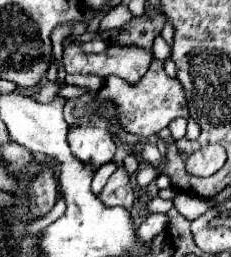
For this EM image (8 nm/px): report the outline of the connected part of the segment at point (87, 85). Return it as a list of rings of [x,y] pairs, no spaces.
[[[66,74],[67,85],[78,85],[85,88],[85,92],[99,92],[103,86],[103,78],[93,76],[93,74]]]

